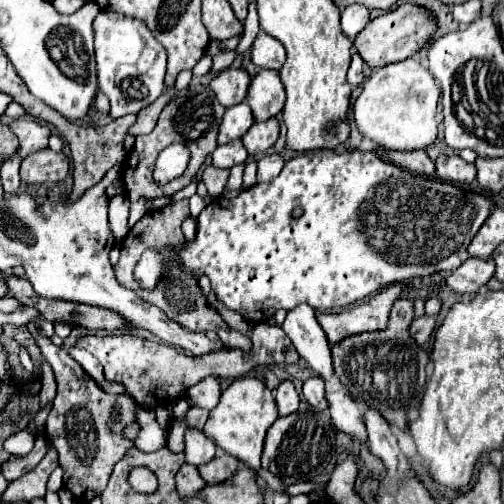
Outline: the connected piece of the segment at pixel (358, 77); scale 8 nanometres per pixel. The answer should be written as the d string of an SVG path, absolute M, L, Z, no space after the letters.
M354 52L352 54L352 64L350 64L350 70L348 70L348 82L352 86L360 86L364 76L362 76L362 66L364 66L364 60Z

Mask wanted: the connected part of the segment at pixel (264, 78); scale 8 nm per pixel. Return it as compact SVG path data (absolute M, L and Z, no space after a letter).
M260 70L250 82L246 102L258 122L274 118L278 112L282 112L286 92L280 74L276 70Z

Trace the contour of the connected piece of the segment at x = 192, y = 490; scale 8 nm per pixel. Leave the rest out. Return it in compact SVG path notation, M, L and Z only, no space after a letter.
M184 464L184 466L180 468L180 472L176 474L176 486L178 486L180 496L184 496L184 498L194 498L194 496L198 496L198 494L204 490L206 484L204 484L204 480L200 478L196 466Z

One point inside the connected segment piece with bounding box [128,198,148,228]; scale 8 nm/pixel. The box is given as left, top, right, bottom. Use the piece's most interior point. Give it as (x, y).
(137, 210)

